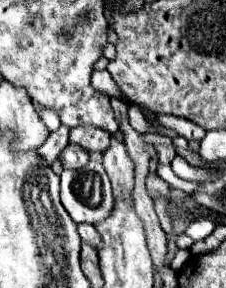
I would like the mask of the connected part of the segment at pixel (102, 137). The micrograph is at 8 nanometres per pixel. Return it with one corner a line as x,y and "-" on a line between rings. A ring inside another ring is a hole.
79,126
79,128
73,128
69,134
69,142
75,142
89,152
107,150
109,138
111,134
107,134
105,130
99,130
97,126

